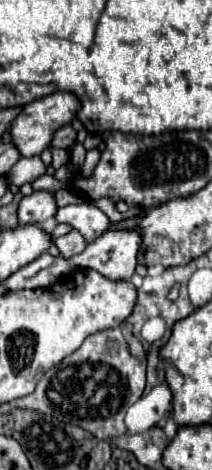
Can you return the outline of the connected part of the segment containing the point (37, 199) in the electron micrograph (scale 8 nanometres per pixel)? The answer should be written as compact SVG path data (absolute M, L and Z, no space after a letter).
M35 191L29 197L23 197L19 203L19 221L21 223L47 224L47 232L51 233L57 226L55 220L55 195L51 191Z

